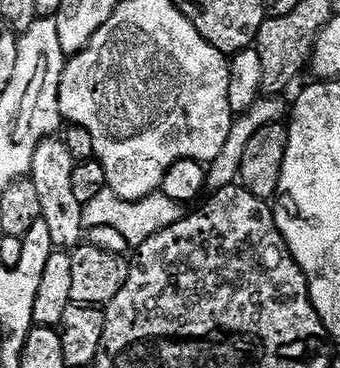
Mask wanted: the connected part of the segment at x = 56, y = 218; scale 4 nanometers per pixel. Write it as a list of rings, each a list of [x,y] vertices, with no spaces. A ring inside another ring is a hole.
[[[59,138],[42,140],[33,154],[33,166],[29,179],[37,186],[37,195],[41,201],[41,214],[45,226],[49,226],[51,247],[55,250],[74,250],[84,243],[83,206],[72,193],[72,177],[77,165],[75,159]]]

